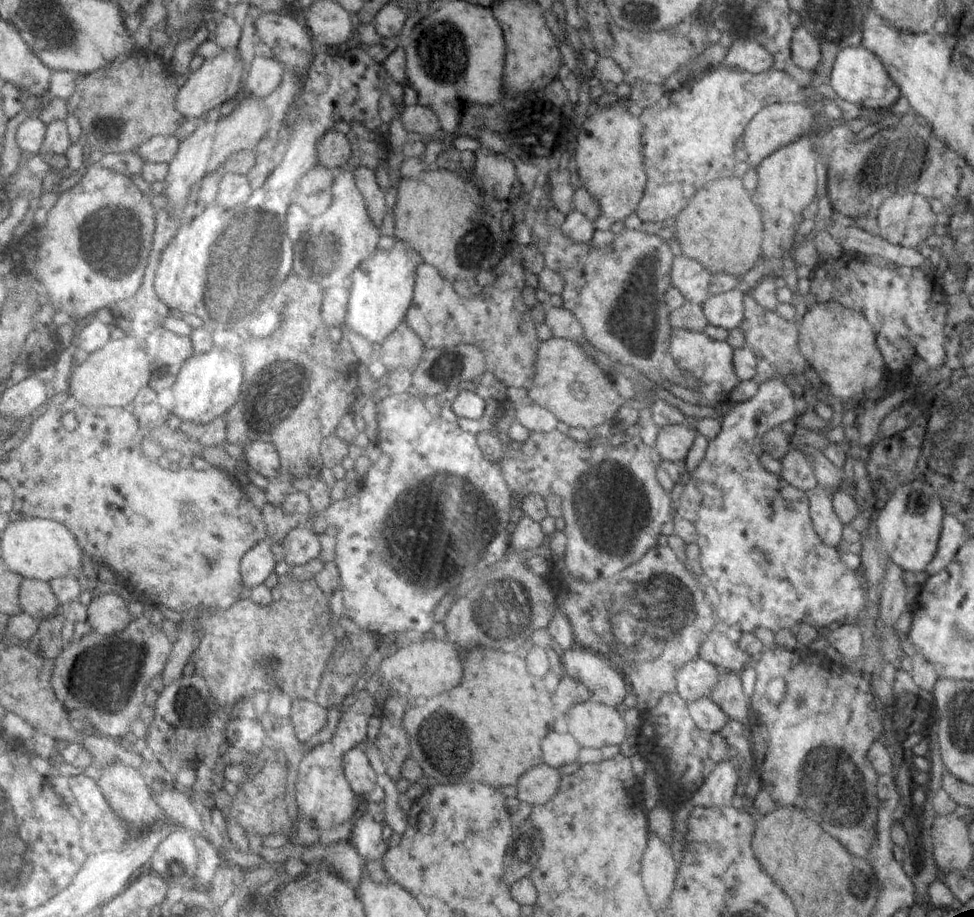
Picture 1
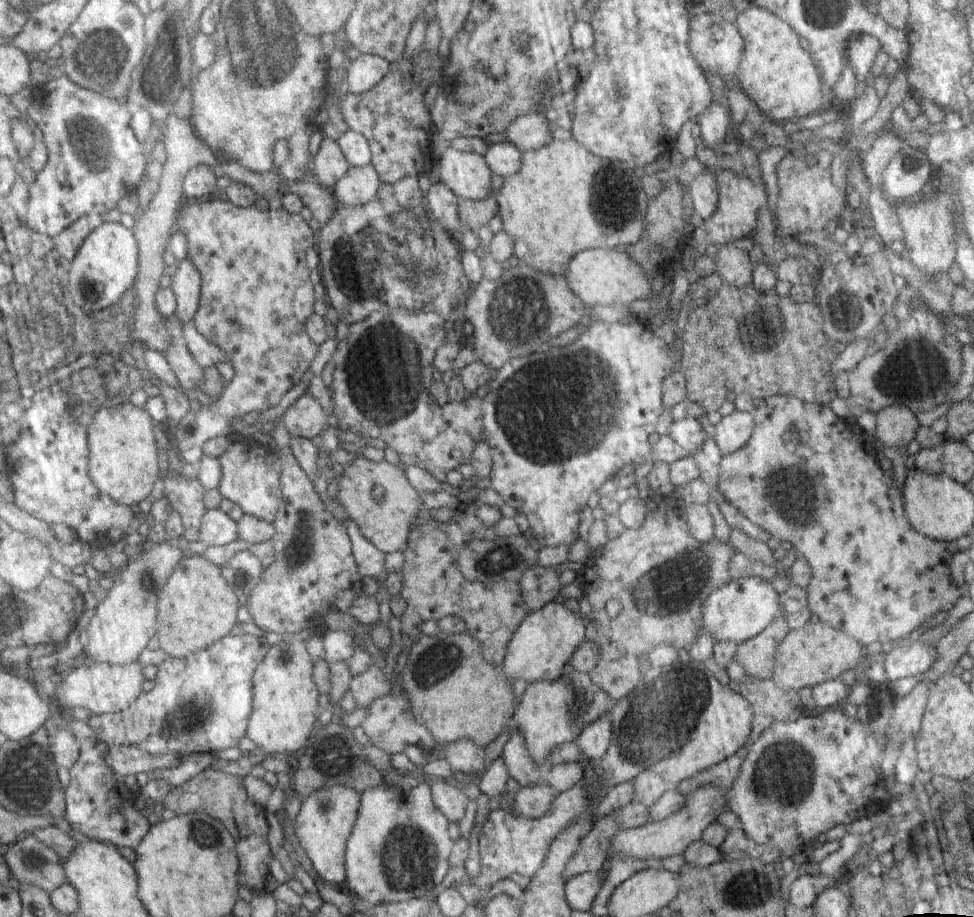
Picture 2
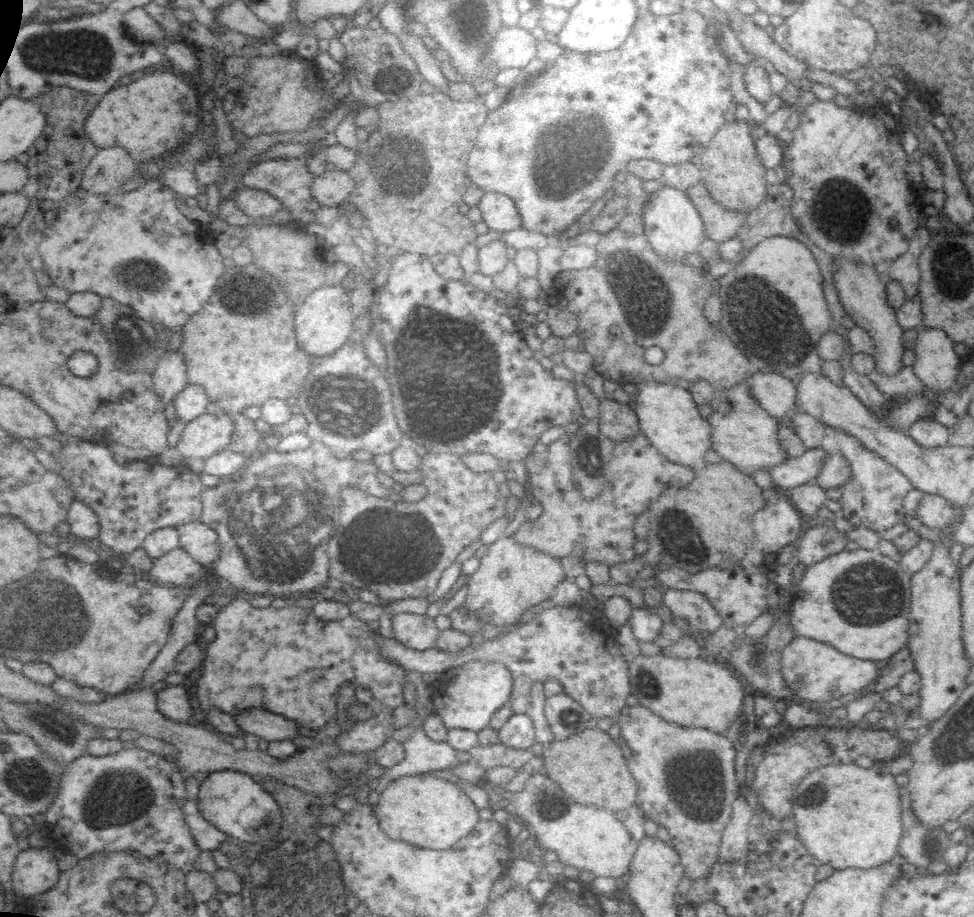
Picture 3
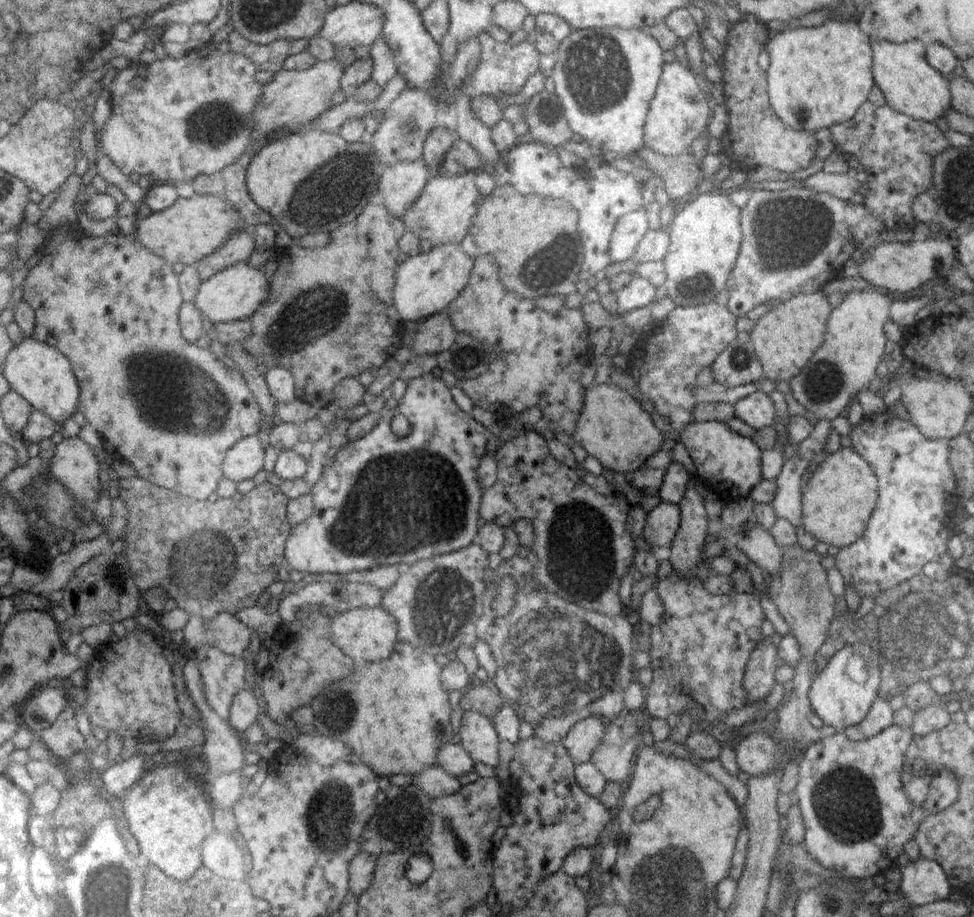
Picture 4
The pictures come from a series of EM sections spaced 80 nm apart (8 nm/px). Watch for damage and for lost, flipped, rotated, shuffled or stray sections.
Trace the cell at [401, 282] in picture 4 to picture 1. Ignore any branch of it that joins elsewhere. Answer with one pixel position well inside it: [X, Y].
[382, 286]

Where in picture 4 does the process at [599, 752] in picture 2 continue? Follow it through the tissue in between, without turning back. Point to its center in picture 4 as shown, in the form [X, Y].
[399, 183]

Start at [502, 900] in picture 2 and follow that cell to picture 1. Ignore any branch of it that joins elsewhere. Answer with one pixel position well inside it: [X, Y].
[328, 24]

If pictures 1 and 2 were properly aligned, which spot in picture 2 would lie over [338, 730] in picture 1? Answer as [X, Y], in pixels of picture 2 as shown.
[712, 245]

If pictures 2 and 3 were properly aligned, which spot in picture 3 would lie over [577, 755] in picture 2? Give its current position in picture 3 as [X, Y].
[794, 414]

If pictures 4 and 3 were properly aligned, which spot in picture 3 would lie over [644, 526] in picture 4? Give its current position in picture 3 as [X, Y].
[410, 611]

